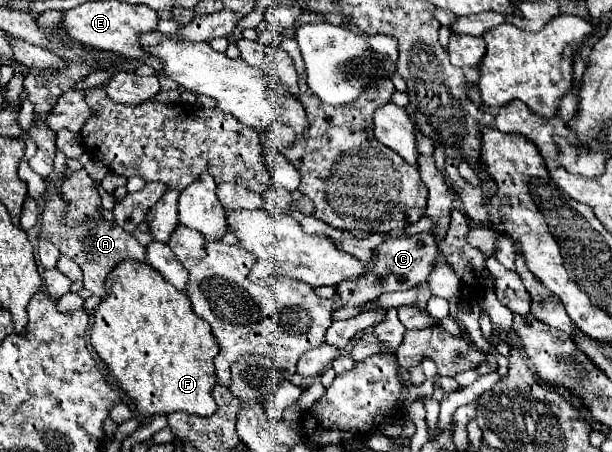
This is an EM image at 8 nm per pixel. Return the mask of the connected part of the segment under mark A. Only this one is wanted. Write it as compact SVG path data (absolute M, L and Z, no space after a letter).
M54 193L46 199L44 211L42 211L42 237L50 239L55 244L60 253L67 257L72 257L82 273L84 273L84 289L90 289L92 295L104 295L104 281L108 279L110 271L126 259L134 261L146 261L146 251L144 247L130 235L126 233L116 221L104 221L104 219L88 219L80 227L66 227L62 217L66 211L66 201Z

